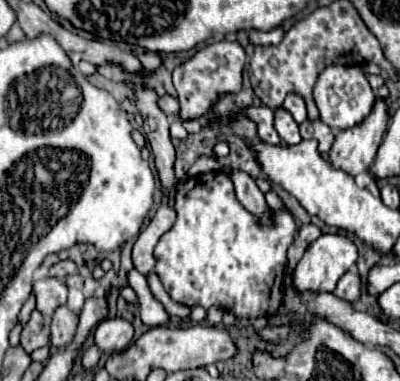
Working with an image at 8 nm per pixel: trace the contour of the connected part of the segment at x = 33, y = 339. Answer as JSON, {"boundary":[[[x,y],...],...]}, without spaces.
{"boundary":[[[33,310],[29,322],[23,326],[21,346],[27,354],[31,354],[37,348],[49,346],[49,320],[45,320],[45,316],[39,310]]]}

